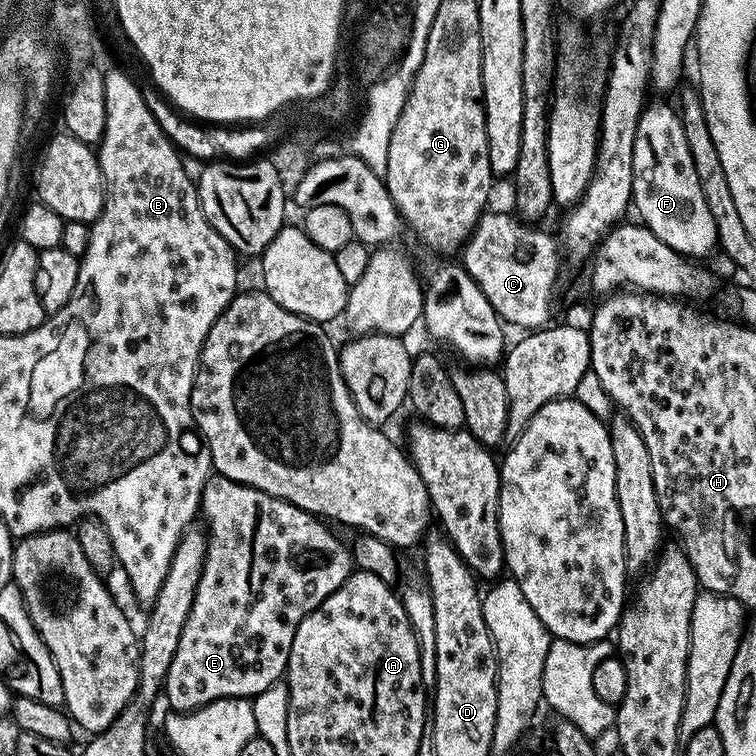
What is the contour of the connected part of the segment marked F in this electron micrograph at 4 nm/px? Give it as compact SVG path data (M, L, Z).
M649 103L640 113L638 130L634 138L634 182L632 183L631 207L636 208L639 223L649 228L666 246L689 258L704 258L717 251L714 217L702 194L702 186L698 186L698 173L694 170L694 158L690 158L690 146L686 146L684 124L680 121L680 113L668 104Z

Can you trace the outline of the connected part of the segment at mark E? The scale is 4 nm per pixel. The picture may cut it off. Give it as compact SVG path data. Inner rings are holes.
M211 475L204 487L204 493L200 499L200 512L203 523L206 525L208 537L208 549L202 566L202 578L198 582L198 590L194 594L194 606L190 606L190 618L186 618L186 626L182 630L182 638L178 638L178 650L174 654L174 662L170 662L168 676L164 680L163 695L168 695L168 708L173 712L193 712L216 699L238 699L240 697L255 698L262 694L271 684L277 683L285 675L288 659L290 658L290 646L294 642L296 627L322 603L346 578L354 571L352 554L347 543L343 544L329 525L321 517L313 516L312 513L302 510L285 500L274 498L257 488L251 488L245 484L234 482L225 476Z

